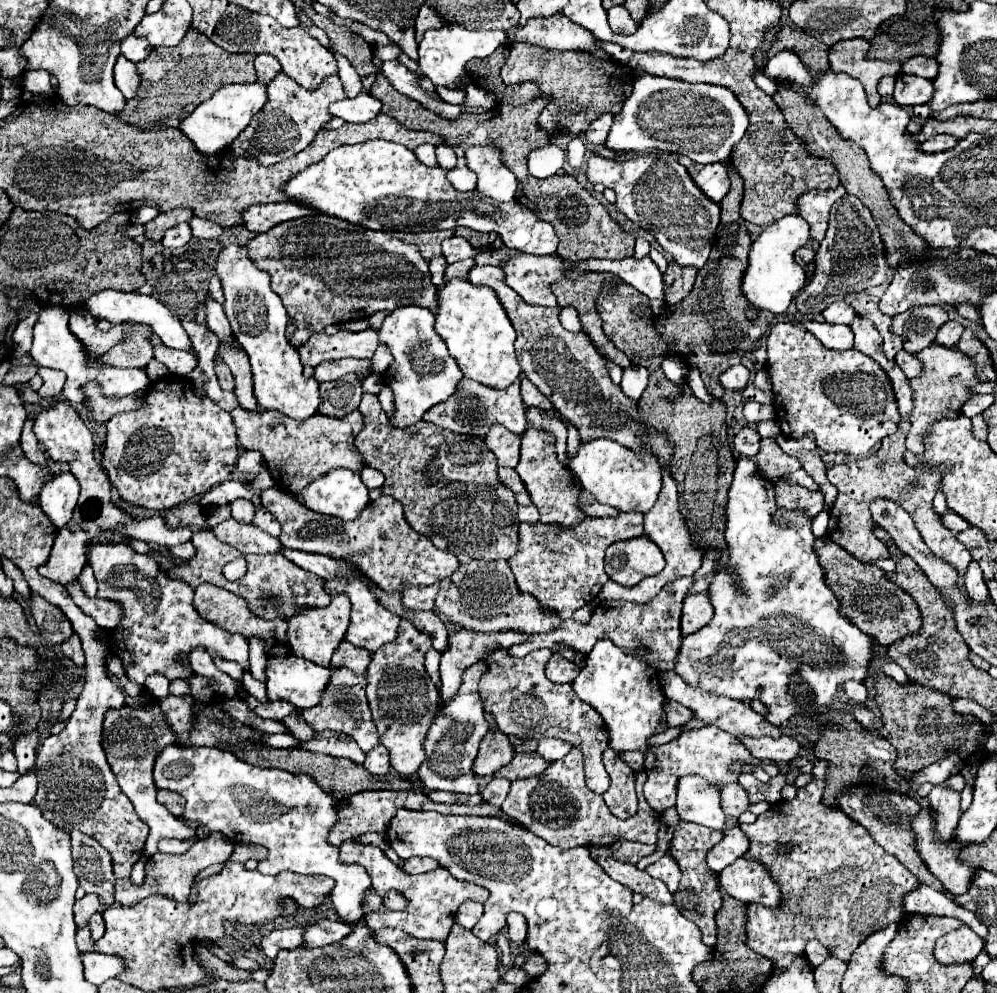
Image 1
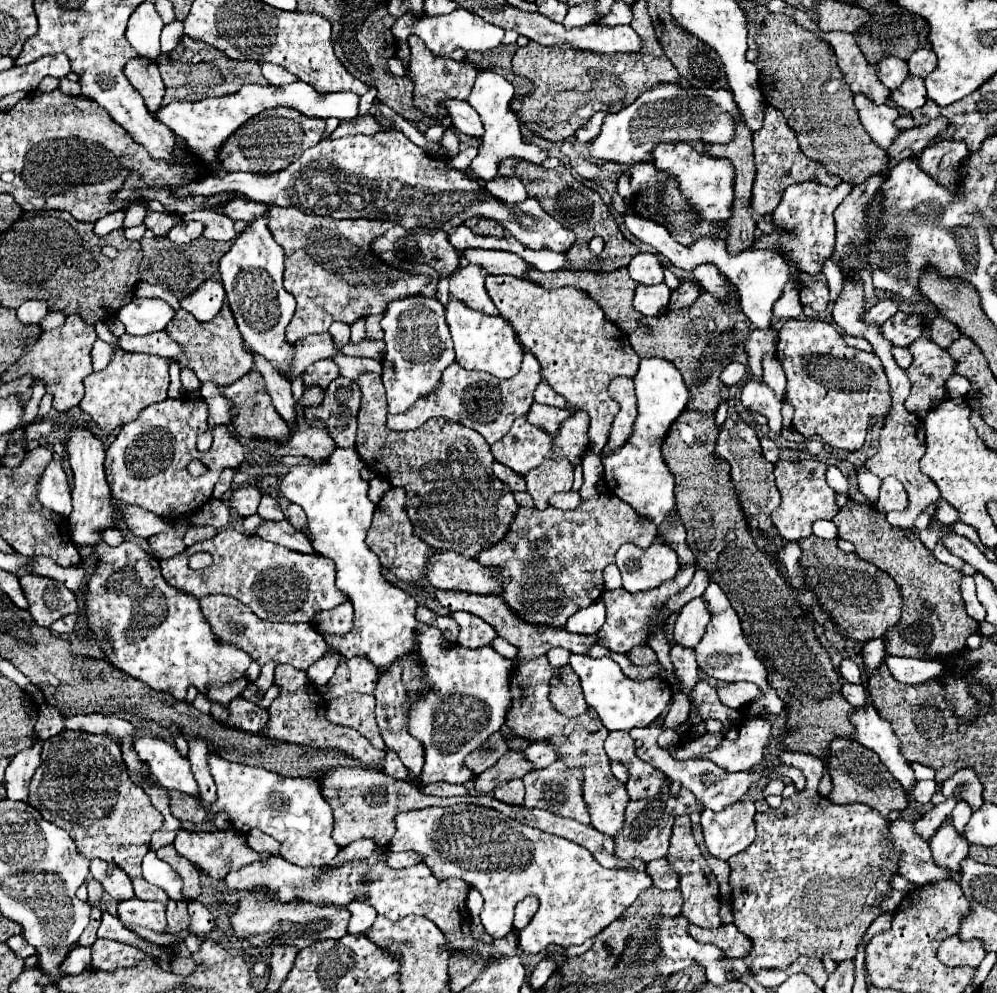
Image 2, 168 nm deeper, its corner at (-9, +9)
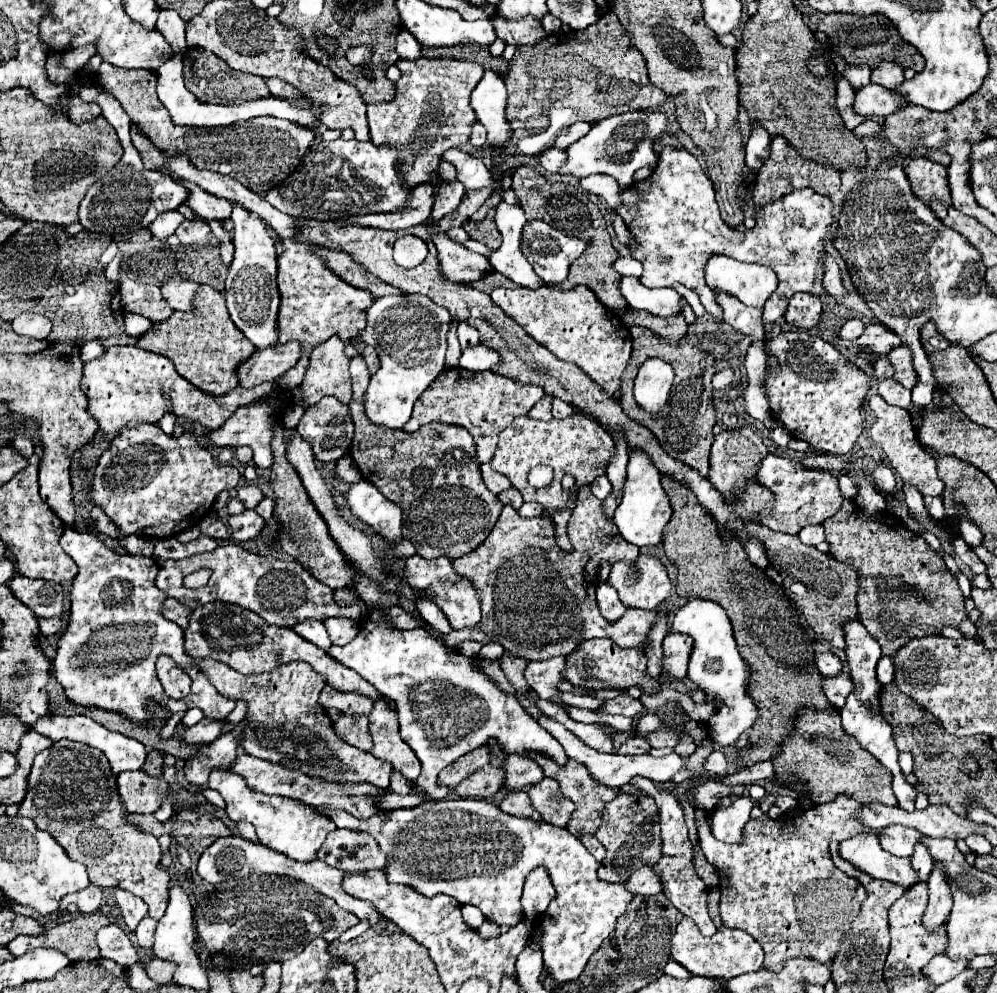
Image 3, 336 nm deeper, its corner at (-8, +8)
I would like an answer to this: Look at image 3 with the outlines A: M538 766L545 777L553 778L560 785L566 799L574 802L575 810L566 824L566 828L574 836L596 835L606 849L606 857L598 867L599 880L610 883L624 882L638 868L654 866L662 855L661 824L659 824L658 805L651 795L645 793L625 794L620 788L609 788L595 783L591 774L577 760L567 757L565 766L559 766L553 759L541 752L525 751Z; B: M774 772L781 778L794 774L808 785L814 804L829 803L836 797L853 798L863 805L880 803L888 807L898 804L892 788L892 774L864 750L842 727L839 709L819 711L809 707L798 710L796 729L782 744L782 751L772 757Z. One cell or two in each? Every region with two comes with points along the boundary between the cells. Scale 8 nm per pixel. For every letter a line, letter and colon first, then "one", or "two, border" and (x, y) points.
A: two, border (622, 793), (617, 795), (602, 810), (601, 822), (595, 834)
B: one

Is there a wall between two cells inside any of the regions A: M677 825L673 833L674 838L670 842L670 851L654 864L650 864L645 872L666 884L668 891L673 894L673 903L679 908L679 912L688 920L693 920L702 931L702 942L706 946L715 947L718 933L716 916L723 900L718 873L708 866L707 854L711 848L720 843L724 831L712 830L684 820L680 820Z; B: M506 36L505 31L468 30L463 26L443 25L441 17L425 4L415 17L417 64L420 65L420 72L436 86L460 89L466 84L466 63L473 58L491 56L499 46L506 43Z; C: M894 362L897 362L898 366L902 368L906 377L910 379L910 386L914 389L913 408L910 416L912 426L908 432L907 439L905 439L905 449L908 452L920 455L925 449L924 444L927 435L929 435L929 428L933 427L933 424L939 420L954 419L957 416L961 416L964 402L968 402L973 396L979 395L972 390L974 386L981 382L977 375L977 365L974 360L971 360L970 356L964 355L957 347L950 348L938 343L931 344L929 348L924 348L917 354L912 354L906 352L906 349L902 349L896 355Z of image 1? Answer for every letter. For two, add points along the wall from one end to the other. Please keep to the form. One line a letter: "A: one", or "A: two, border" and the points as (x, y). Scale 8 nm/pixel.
A: two, border (668, 853), (673, 857), (681, 872), (673, 895)
B: two, border (443, 26), (437, 29), (428, 29), (418, 44)
C: two, border (917, 354), (922, 365), (921, 373), (910, 379)

